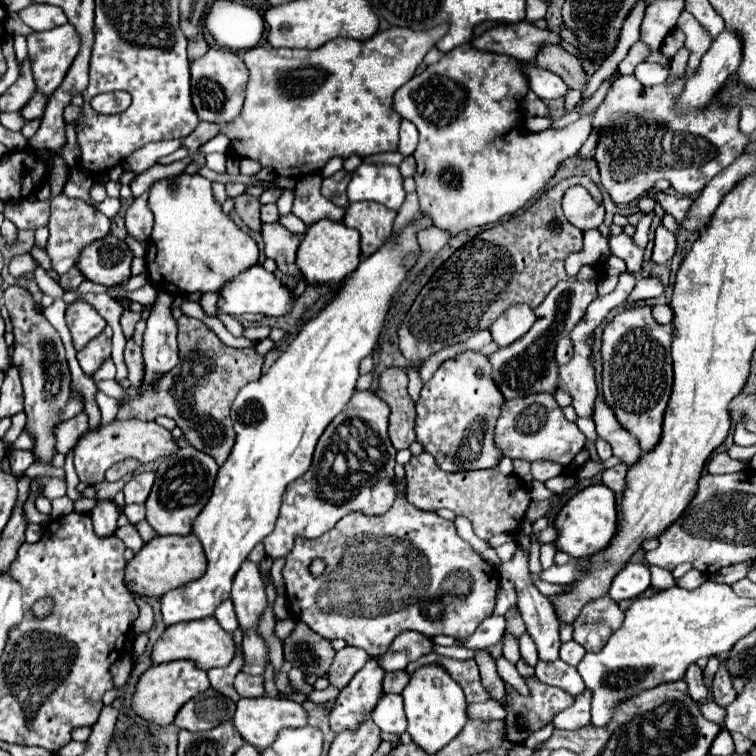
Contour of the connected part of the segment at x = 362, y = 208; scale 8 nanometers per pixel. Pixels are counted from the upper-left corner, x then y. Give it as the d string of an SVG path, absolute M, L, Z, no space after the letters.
M356 202L350 204L344 216L344 224L360 232L362 256L368 258L378 252L392 234L392 222L396 212L388 210L378 202Z

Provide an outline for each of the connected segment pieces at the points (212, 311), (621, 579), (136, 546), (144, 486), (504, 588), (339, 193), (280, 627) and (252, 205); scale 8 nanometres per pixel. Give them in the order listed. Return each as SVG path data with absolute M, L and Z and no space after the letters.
M204 292L202 298L198 300L198 304L202 306L202 310L210 316L218 316L218 308L216 308L216 298L218 294L216 292Z
M628 562L612 580L610 586L610 598L620 602L620 600L628 600L628 598L636 598L640 596L646 588L650 586L650 570L646 564L636 564L636 562Z
M128 524L128 526L124 526L124 528L118 528L114 534L116 534L130 550L134 550L134 552L138 552L138 550L142 548L142 544L144 544L134 524Z
M142 472L136 474L130 482L126 482L124 486L124 496L126 496L126 504L144 504L150 488L154 484L154 472Z
M501 579L497 594L496 606L492 615L503 616L510 608L516 605L516 591L510 581Z
M340 170L330 178L324 178L322 182L322 194L326 198L330 198L336 206L346 206L348 204L348 196L346 196L346 186L348 186L348 178L350 174Z
M286 618L286 620L278 620L276 622L276 636L280 638L280 640L284 640L284 638L288 638L290 634L292 634L292 630L294 630L294 626L296 626L296 622L292 620L292 618Z
M242 194L242 196L234 198L234 208L236 208L236 212L240 214L240 218L244 220L244 224L250 230L260 232L262 220L260 220L260 202L258 202L258 198Z

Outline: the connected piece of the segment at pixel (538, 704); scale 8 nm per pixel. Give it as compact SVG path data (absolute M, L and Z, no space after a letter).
M528 678L526 684L532 690L532 698L522 698L512 686L506 686L506 738L512 744L522 744L530 732L548 724L574 702L568 692L542 684L536 678Z

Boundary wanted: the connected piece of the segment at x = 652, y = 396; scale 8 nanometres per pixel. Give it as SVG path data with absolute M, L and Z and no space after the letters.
M650 306L620 312L602 334L604 400L622 428L638 438L644 452L654 450L662 438L662 418L672 388L670 340L670 326L656 324Z

